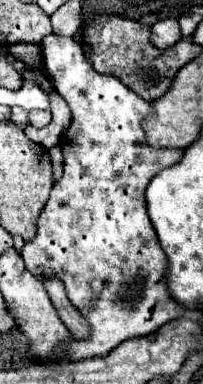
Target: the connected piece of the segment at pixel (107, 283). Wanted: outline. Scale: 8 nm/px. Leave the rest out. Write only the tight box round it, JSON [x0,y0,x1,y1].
[21,35,185,363]

